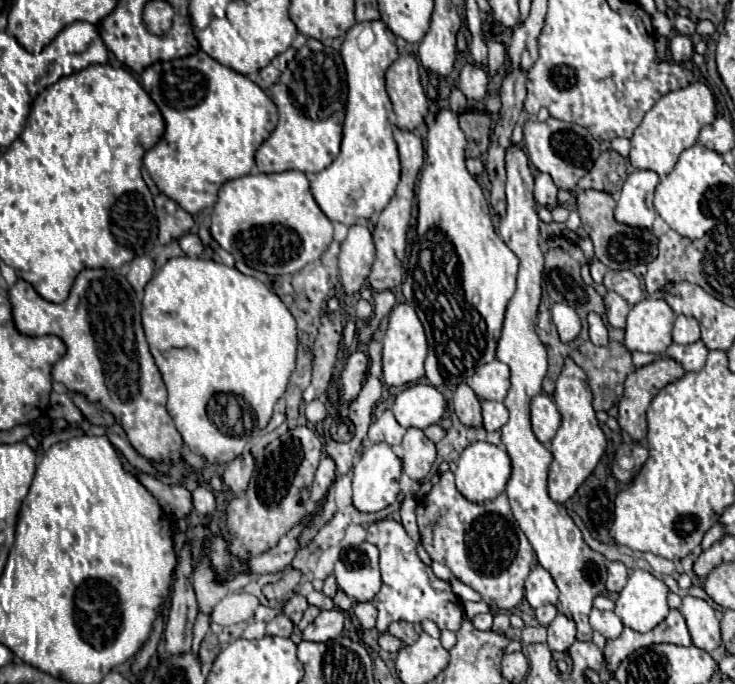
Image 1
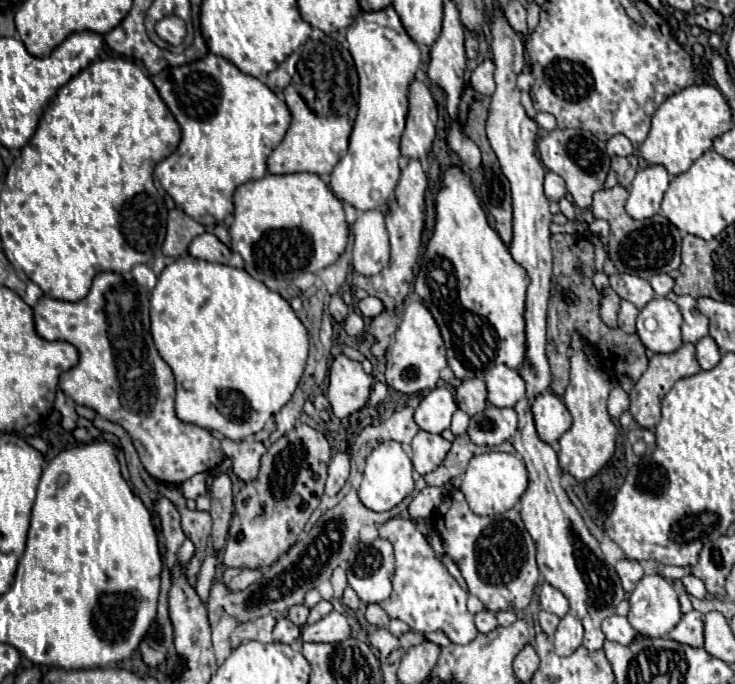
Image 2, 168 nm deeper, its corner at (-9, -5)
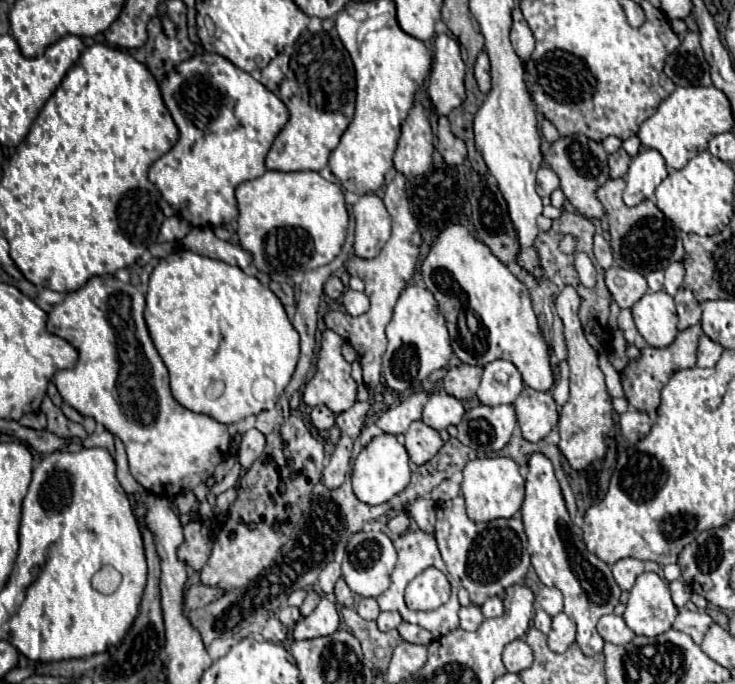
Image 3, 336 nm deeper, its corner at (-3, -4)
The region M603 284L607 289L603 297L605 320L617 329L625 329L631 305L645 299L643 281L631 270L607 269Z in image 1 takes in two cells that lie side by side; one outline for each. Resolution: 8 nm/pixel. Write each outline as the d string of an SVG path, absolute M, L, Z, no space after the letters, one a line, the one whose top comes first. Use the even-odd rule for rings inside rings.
M607 269L603 284L607 290L613 290L621 298L628 301L630 305L636 305L636 303L646 297L643 281L633 271L628 269Z
M607 290L603 301L605 304L606 322L614 328L625 329L627 317L631 310L630 303L621 298L616 292L613 292L613 290Z

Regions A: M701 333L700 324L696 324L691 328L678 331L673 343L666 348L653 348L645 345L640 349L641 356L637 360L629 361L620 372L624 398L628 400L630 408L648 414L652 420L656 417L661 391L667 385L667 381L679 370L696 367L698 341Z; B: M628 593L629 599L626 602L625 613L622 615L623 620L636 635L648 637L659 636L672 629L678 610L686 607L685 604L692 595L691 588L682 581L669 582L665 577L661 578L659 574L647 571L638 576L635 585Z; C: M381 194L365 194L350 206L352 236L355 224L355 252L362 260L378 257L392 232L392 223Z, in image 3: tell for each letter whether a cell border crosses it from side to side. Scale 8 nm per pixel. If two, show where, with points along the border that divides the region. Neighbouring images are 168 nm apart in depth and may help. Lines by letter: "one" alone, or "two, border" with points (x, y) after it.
A: one
B: two, border (669, 582), (668, 588), (671, 599), (678, 609)
C: one

